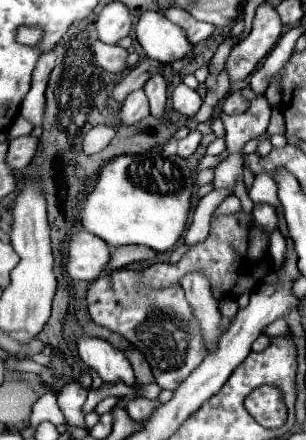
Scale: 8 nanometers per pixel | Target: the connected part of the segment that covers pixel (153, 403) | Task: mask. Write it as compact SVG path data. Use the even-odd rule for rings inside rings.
M136 398L136 400L128 402L128 416L132 420L144 420L144 418L148 418L156 410L156 406L160 406L160 400L158 398L156 400Z

